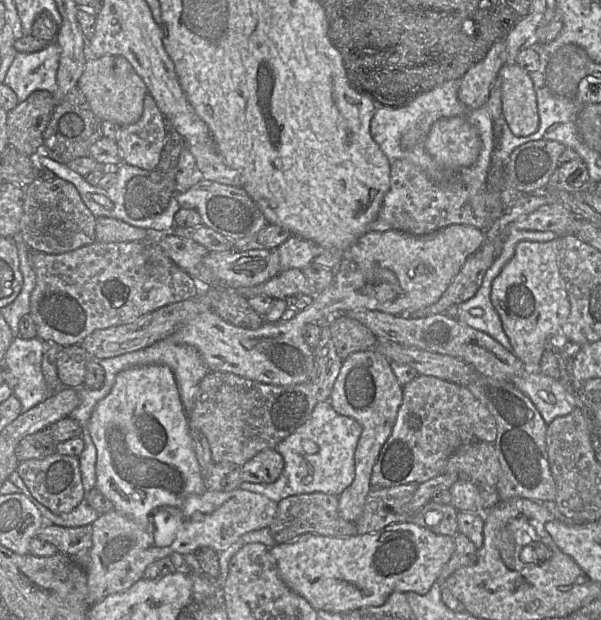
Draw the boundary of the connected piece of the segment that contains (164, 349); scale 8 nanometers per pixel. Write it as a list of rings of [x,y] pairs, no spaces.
[[[165,338],[156,343],[133,353],[126,353],[112,358],[95,359],[104,370],[104,385],[107,385],[107,392],[110,392],[116,376],[119,372],[138,366],[146,366],[152,364],[166,365],[172,371],[181,402],[186,412],[193,409],[196,401],[196,394],[201,380],[210,372],[199,352],[188,345],[177,344]]]

